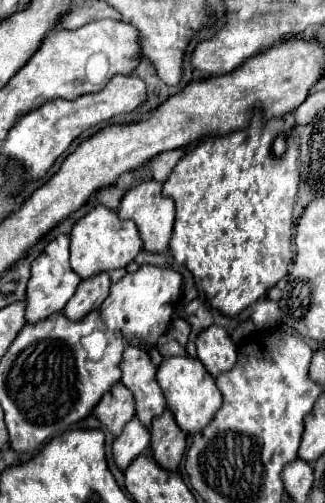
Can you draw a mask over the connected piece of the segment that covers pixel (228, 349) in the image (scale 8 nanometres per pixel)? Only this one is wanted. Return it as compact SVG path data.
M215 324L203 330L197 338L197 358L213 378L231 370L237 360L237 350L227 330Z

